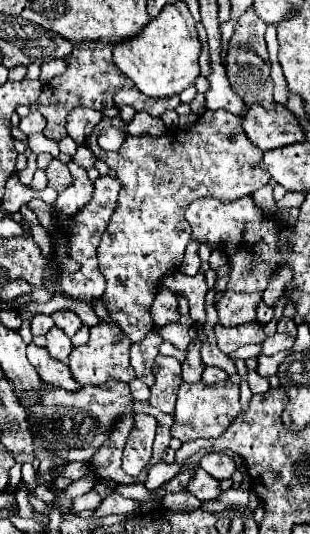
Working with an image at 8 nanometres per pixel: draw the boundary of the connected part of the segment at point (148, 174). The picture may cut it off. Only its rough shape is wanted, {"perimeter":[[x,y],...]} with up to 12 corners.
{"perimeter":[[242,119],[86,147],[116,169],[104,305],[134,341],[190,243],[198,197],[270,181]]}

